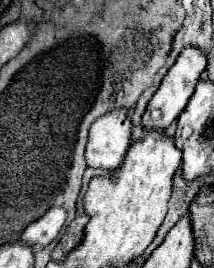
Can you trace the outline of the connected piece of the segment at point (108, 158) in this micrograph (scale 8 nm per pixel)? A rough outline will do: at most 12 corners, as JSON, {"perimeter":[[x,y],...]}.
{"perimeter":[[113,109],[89,131],[87,165],[113,171],[131,145],[131,115]]}

